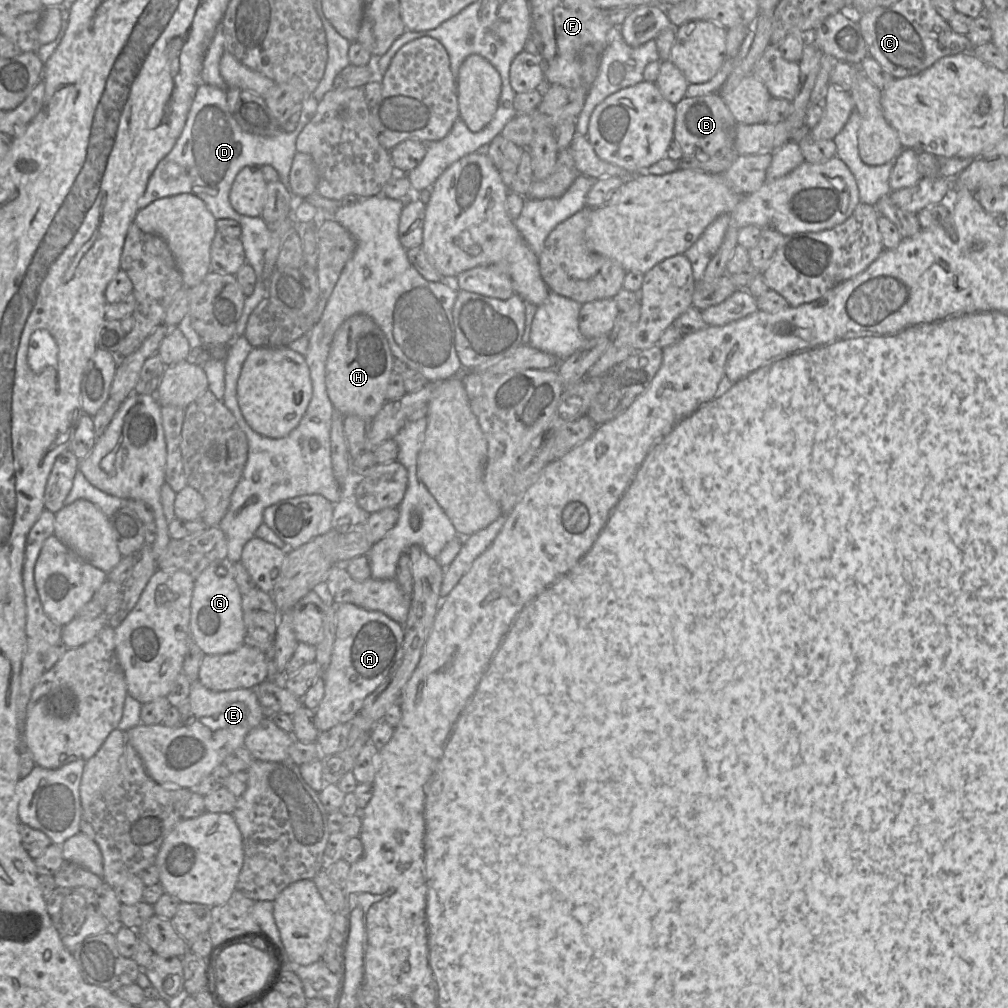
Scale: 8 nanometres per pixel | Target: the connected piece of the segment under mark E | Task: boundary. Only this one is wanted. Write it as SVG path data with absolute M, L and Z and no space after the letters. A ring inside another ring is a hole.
M197 679L191 682L189 702L191 716L177 726L141 723L127 731L127 743L139 753L149 776L168 788L194 789L230 753L245 747L245 737L264 718L253 689L212 691Z

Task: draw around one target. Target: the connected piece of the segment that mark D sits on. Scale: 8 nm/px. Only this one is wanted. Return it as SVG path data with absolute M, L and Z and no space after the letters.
M199 84L193 103L187 115L183 131L172 150L158 163L150 176L145 192L138 201L138 209L143 209L153 201L160 198L188 193L201 199L216 220L233 219L240 224L240 240L244 248L246 263L253 268L256 275L256 285L254 291L249 297L246 297L241 317L237 323L235 337L240 337L244 336L249 316L258 304L266 297L265 281L263 280L262 274L264 267L264 255L270 241L270 231L267 223L260 216L249 217L239 214L233 209L229 200L230 190L237 174L244 167L261 167L263 165L272 166L278 172L280 178L279 181L281 181L281 183L288 189L290 170L293 158L297 152L296 140L301 131L285 132L279 130L277 134L272 136L261 136L245 132L239 126L234 118L234 115L228 109L226 91L227 90L221 90L218 87L209 84Z

